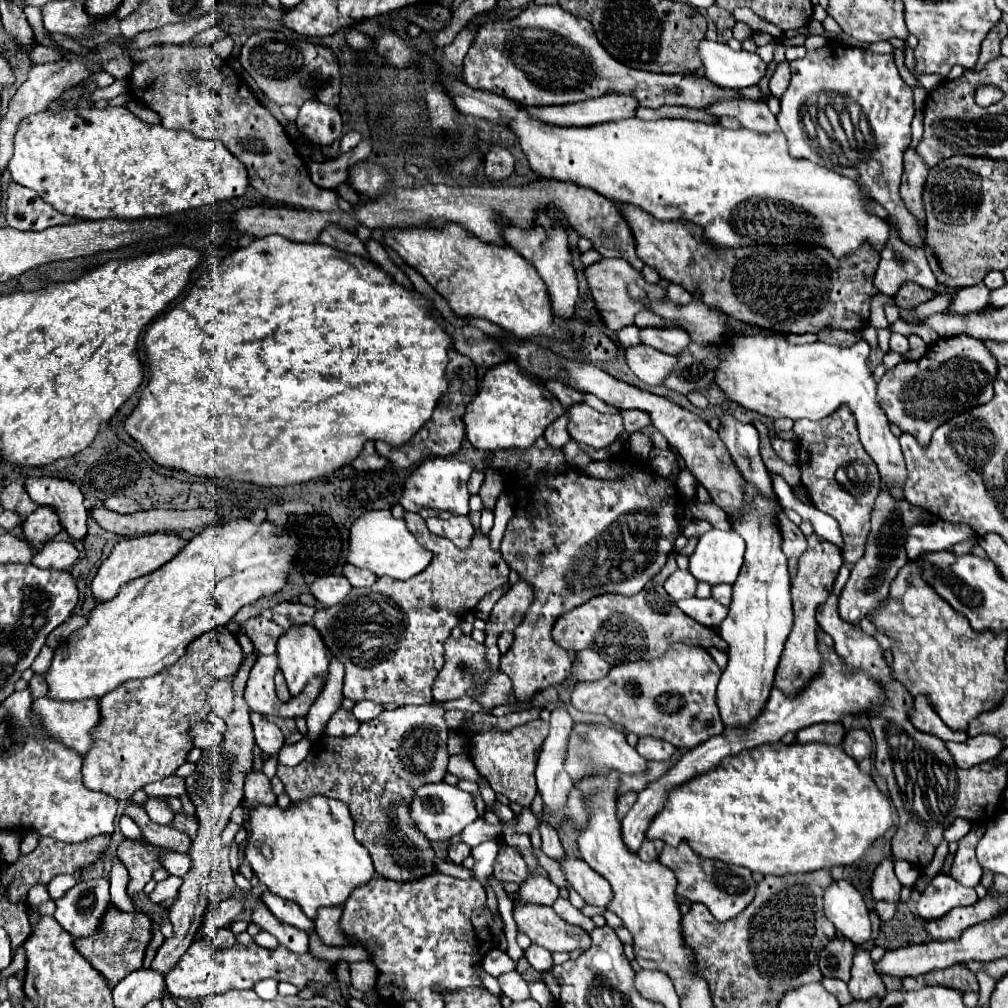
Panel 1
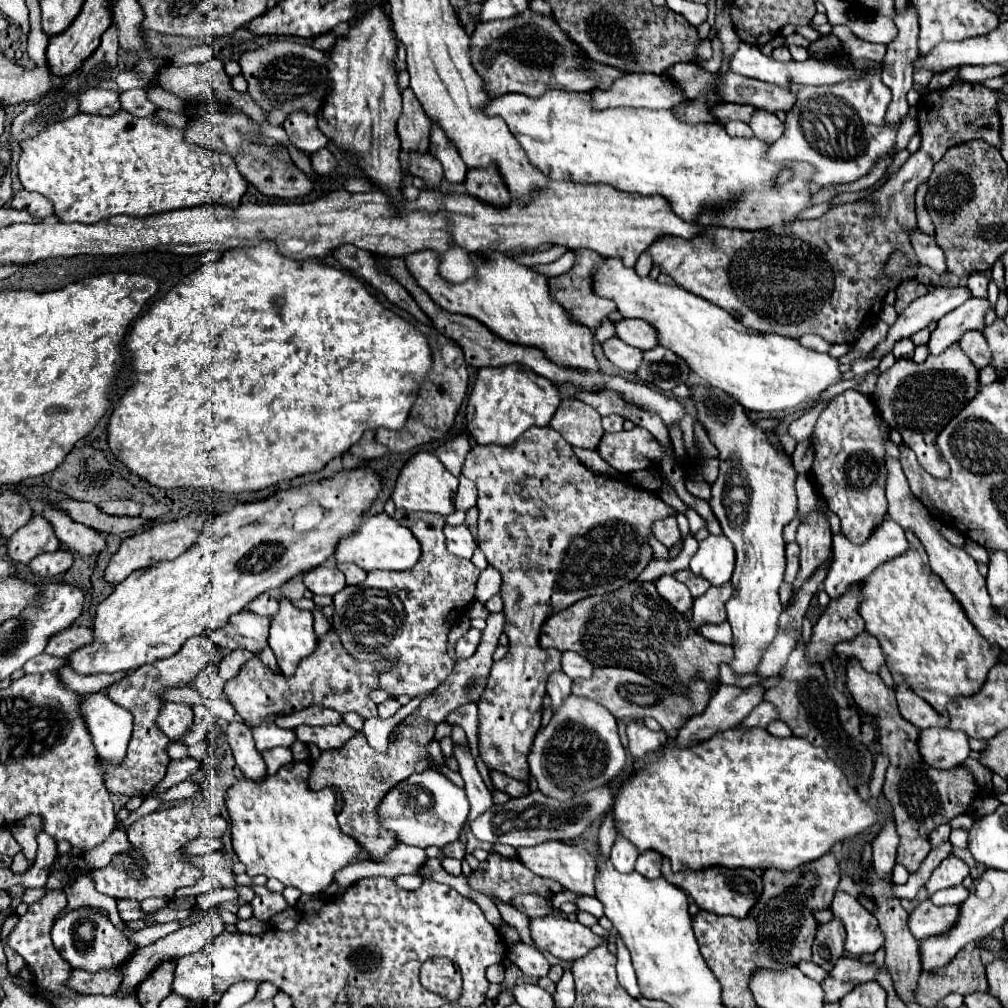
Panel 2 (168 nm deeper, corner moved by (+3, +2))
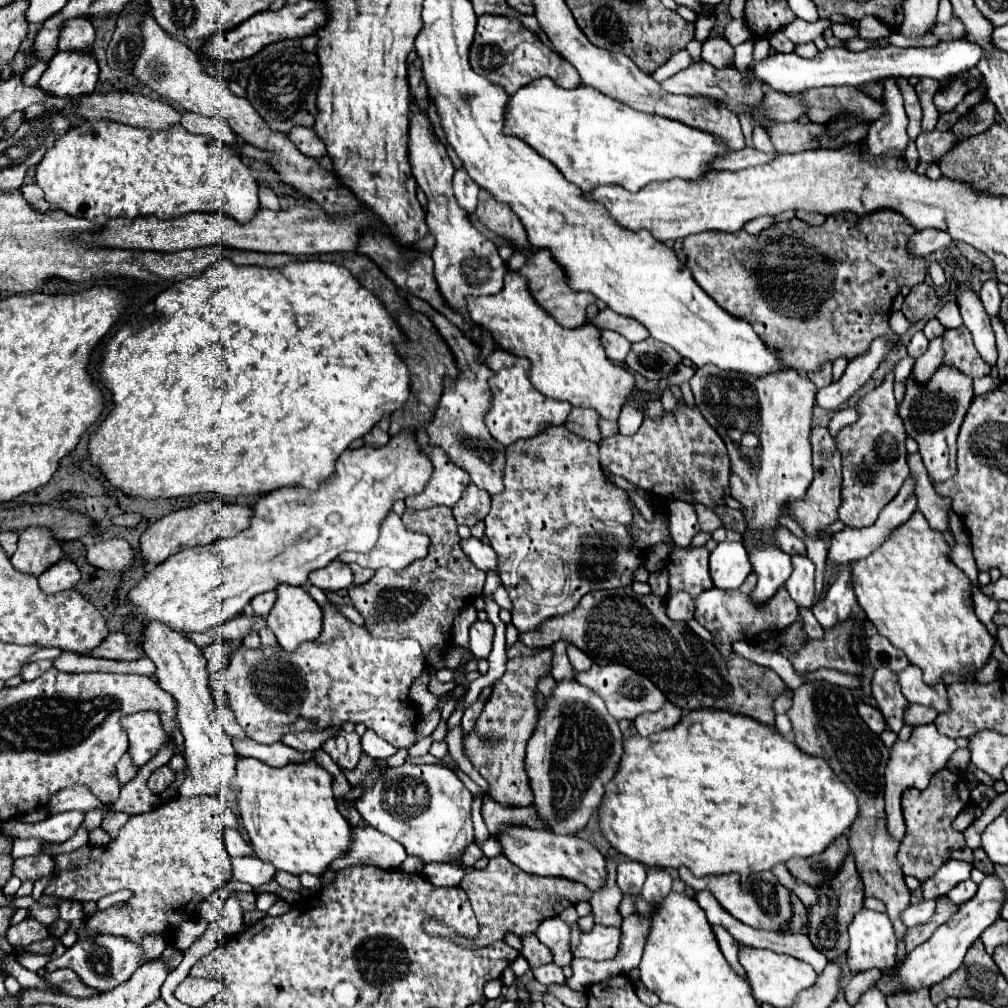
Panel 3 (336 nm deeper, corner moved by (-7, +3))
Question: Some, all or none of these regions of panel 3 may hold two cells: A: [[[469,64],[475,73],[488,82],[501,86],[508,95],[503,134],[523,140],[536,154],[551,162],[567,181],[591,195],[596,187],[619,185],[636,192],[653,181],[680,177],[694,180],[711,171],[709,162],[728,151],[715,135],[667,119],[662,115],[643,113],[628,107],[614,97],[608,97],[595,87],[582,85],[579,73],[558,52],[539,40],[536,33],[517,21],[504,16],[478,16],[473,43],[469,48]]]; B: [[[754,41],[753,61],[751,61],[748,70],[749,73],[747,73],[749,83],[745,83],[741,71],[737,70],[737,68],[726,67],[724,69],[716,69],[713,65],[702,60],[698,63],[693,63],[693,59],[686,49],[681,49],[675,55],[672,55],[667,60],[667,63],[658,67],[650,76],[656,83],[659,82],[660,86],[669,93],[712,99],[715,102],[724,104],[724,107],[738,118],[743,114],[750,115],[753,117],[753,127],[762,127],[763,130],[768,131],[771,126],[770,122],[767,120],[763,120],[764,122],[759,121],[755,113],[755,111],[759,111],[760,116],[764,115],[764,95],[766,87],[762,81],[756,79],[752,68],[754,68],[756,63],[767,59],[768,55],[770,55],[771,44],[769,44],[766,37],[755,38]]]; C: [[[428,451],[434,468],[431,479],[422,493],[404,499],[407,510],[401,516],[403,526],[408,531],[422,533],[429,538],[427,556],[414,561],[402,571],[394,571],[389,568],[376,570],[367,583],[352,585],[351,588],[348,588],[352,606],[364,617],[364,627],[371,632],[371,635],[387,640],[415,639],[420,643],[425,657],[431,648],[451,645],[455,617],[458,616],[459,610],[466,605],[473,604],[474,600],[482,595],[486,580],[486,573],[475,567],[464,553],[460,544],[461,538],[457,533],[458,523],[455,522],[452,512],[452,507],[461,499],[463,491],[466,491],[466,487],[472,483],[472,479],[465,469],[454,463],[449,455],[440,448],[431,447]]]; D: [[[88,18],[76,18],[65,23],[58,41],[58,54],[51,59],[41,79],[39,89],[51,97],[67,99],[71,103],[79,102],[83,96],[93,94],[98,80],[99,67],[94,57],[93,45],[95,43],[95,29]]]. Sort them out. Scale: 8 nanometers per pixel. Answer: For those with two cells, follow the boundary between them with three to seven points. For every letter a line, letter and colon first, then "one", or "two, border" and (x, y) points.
A: two, border (581, 84), (563, 88), (548, 76), (540, 76), (508, 96)
B: two, border (692, 63), (665, 78), (660, 83)
C: two, border (407, 508), (421, 509), (438, 505), (451, 508)
D: two, border (58, 50), (75, 50), (91, 52)

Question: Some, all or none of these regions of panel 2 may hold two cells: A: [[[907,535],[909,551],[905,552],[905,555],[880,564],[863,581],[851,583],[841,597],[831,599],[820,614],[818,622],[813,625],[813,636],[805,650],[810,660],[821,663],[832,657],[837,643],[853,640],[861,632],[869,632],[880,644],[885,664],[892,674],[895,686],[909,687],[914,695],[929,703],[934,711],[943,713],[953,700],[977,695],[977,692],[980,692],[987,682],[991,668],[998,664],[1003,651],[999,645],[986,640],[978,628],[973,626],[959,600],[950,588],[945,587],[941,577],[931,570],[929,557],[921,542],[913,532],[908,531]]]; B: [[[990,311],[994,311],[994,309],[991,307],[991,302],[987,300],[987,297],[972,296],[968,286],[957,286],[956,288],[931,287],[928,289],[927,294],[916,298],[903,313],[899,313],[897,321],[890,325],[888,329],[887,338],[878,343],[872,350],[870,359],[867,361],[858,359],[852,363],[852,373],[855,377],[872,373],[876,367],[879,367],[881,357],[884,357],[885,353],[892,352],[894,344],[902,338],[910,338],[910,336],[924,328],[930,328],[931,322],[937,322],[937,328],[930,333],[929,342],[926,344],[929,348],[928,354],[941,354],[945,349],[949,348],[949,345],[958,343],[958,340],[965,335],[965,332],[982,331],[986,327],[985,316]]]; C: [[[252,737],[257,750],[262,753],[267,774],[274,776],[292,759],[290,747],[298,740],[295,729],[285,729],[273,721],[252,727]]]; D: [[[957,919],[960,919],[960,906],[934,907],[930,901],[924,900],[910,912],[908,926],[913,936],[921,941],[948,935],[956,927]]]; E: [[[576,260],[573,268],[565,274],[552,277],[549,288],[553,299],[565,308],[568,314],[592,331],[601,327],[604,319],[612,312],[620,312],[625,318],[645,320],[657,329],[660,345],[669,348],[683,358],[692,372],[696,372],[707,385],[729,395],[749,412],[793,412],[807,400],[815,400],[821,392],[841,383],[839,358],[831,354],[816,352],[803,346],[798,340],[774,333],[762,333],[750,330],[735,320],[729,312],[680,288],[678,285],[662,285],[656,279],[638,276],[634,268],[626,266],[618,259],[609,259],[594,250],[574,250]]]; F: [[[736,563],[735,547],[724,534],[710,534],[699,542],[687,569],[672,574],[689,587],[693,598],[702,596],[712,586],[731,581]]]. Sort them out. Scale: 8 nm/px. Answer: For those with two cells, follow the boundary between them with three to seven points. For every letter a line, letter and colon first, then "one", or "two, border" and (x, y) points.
A: two, border (862, 581), (860, 589), (861, 600), (857, 608), (865, 630)
B: two, border (972, 297), (969, 297), (936, 321)
C: two, border (289, 747), (275, 746), (262, 753)
D: one
E: two, border (606, 257), (595, 273), (593, 289), (599, 295), (608, 297), (618, 310)
F: two, border (688, 567), (694, 574), (701, 575), (712, 585)

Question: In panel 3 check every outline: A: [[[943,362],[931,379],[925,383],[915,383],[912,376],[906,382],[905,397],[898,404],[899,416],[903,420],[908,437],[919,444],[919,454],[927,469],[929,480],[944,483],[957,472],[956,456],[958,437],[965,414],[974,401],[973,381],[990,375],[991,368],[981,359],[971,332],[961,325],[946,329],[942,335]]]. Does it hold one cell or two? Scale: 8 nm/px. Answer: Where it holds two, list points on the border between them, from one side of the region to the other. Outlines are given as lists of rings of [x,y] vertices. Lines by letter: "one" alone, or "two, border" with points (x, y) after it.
A: two, border (942, 366), (954, 367), (973, 379)

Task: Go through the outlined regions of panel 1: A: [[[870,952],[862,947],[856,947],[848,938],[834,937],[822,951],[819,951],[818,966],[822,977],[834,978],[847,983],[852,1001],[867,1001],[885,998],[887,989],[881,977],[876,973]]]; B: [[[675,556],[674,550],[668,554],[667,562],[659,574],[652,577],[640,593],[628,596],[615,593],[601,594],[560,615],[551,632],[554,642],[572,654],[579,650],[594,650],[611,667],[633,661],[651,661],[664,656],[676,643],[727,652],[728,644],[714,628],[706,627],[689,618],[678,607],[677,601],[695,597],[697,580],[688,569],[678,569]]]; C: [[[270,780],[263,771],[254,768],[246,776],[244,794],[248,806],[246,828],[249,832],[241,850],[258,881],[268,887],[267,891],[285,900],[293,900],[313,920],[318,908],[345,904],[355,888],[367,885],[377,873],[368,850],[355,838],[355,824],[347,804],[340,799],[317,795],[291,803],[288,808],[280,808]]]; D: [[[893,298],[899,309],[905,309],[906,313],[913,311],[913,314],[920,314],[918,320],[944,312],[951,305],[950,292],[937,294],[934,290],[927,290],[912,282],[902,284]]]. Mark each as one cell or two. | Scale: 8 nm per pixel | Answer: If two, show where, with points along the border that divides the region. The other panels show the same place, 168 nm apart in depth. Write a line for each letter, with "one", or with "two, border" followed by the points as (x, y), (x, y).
A: two, border (858, 948), (854, 952), (850, 977), (847, 982)
B: two, border (677, 569), (662, 585), (663, 589), (676, 601)
C: two, border (275, 803), (256, 804), (248, 808)
D: two, border (936, 294), (920, 303), (913, 311)

